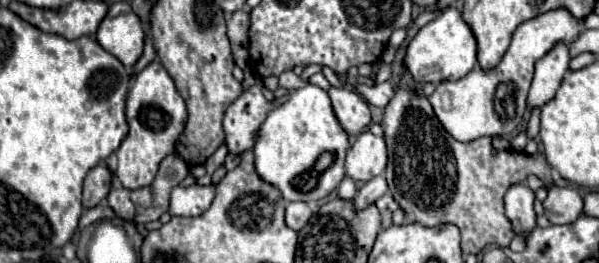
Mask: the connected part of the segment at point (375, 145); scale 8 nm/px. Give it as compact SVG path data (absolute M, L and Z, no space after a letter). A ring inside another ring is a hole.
M363 131L353 147L347 151L345 171L355 181L369 181L385 171L387 165L387 147L385 139L373 135L371 131Z

